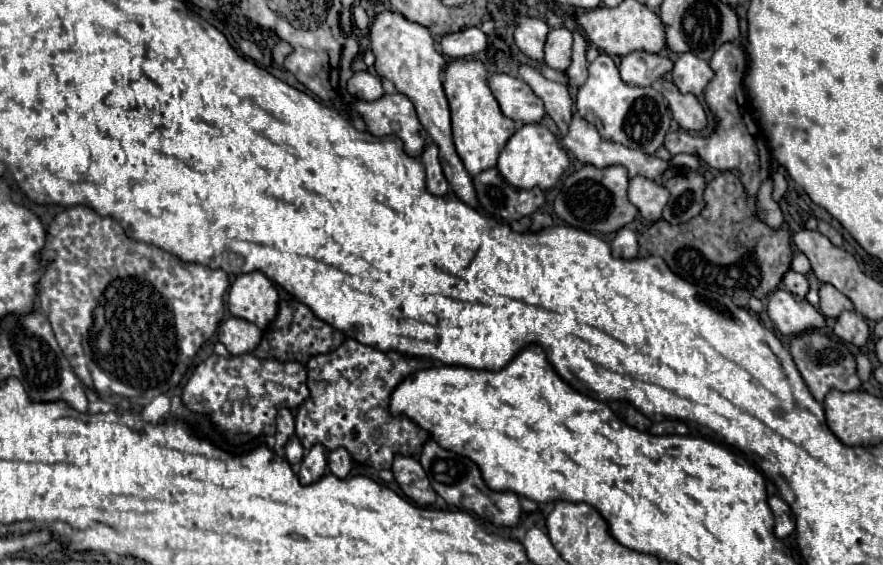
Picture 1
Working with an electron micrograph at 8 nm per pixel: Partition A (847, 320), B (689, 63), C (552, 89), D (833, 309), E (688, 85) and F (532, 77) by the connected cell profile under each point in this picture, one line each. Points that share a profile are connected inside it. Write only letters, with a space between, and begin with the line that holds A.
A
B E
C F
D

